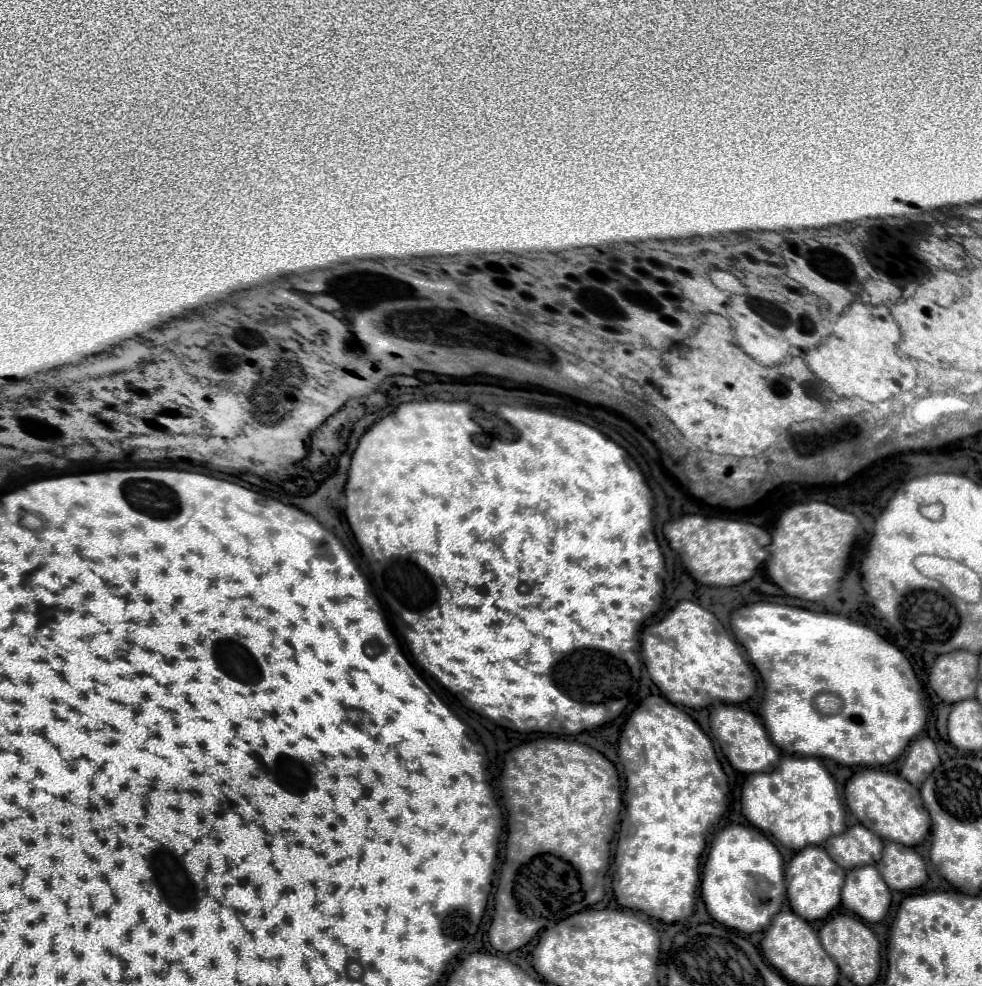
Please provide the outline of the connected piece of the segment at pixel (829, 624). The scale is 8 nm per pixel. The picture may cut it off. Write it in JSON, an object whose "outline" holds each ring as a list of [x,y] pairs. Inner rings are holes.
{"outline":[[[752,603],[738,607],[730,617],[730,629],[744,645],[764,681],[766,690],[757,714],[764,721],[770,739],[782,751],[804,757],[828,757],[840,765],[878,767],[896,761],[906,745],[922,731],[926,715],[922,705],[922,687],[914,669],[906,655],[874,629],[852,621],[846,615],[808,611],[778,603]],[[824,691],[836,691],[842,699],[840,713],[818,713],[814,697]]]}

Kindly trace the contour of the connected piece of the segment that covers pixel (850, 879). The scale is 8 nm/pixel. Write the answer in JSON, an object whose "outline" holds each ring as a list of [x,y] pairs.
{"outline":[[[872,865],[856,867],[846,873],[842,887],[842,905],[862,917],[866,923],[878,923],[884,919],[890,907],[890,889]]]}

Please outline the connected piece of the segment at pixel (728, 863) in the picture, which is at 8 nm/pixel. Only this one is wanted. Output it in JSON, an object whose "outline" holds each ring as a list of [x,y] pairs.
{"outline":[[[728,825],[712,841],[700,889],[708,913],[718,923],[742,933],[764,931],[786,897],[782,855],[756,827]]]}

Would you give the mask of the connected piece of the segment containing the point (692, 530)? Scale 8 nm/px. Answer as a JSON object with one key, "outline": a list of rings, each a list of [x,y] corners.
{"outline":[[[682,515],[676,521],[668,521],[664,525],[664,535],[670,547],[680,555],[688,573],[708,587],[732,587],[748,581],[768,557],[764,547],[771,541],[768,531],[758,525],[704,515]]]}

